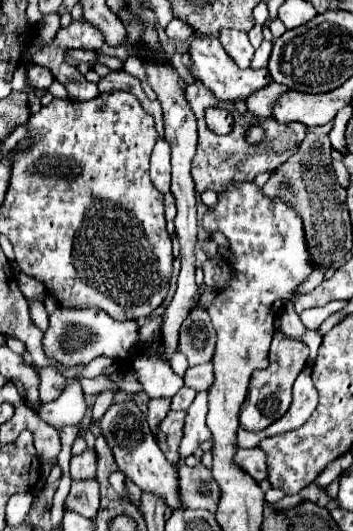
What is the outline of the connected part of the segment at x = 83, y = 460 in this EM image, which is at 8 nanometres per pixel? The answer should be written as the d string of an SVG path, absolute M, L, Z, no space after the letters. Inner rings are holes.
M87 448L83 454L71 458L71 478L73 480L93 478L95 472L97 472L97 452L93 448Z

